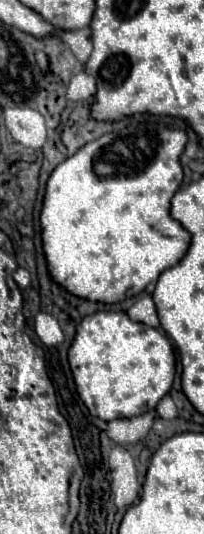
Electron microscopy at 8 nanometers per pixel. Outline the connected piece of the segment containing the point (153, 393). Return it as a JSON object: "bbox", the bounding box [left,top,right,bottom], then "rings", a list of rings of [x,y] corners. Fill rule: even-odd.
{"bbox":[68,311,176,421],"rings":[[[100,311],[84,317],[68,351],[68,361],[80,399],[90,415],[104,421],[136,417],[154,409],[170,391],[176,373],[174,349],[164,333],[134,323],[126,311]]]}

